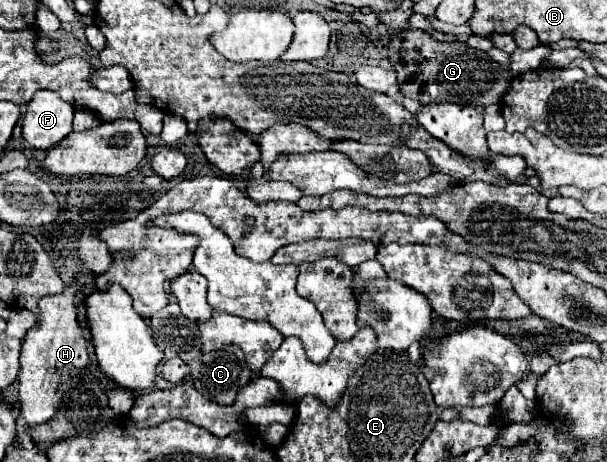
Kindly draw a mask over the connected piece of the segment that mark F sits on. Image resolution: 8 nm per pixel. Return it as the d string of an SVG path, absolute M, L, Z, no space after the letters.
M37 91L23 117L23 139L35 149L51 149L73 129L73 107L53 91Z

